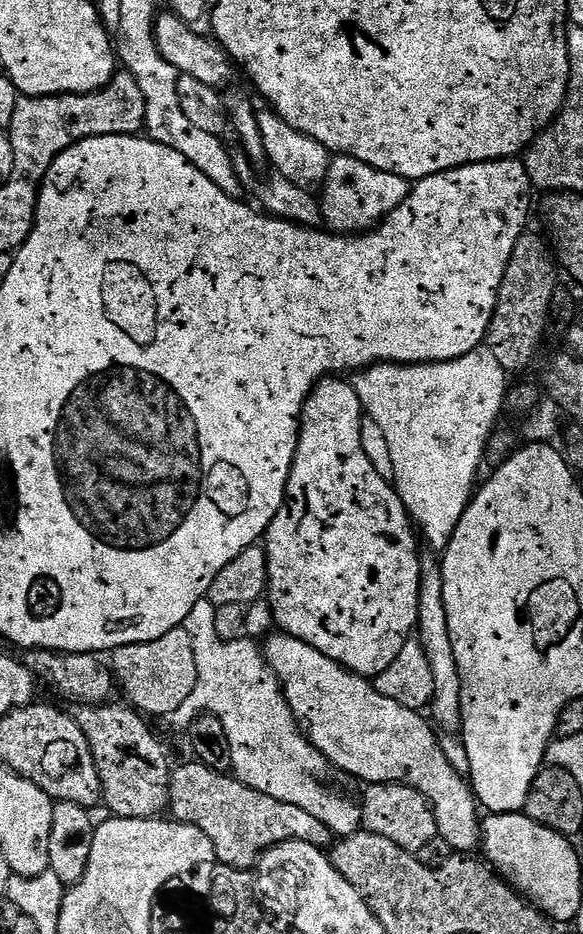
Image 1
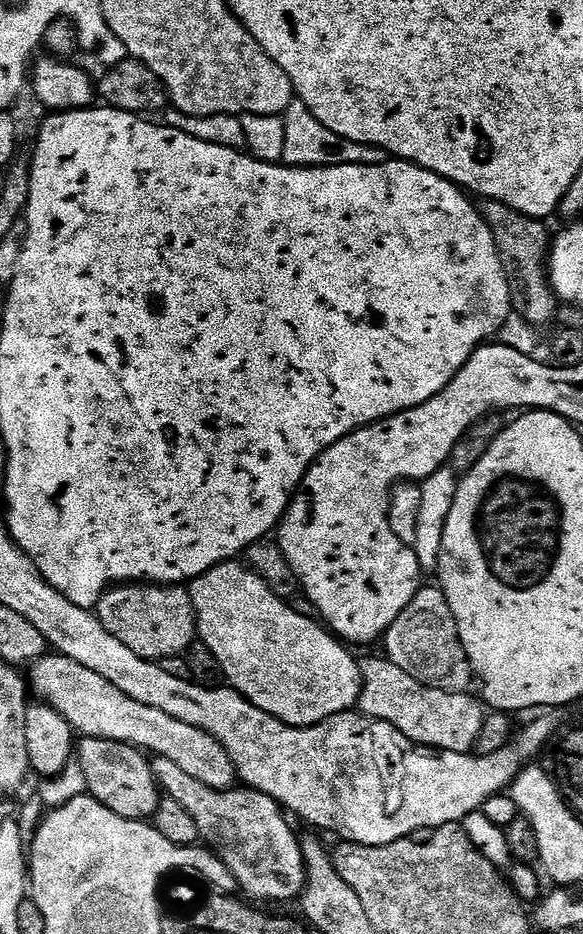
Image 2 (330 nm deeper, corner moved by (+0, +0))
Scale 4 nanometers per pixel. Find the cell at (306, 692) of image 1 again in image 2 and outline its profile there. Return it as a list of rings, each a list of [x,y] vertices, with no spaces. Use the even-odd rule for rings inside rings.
[[[229,562],[214,566],[210,570],[206,570],[206,574],[202,574],[196,580],[191,581],[190,591],[194,602],[194,610],[196,611],[196,631],[199,643],[206,645],[210,650],[210,654],[214,654],[214,658],[218,658],[220,672],[222,676],[228,679],[225,681],[230,687],[236,692],[241,692],[254,706],[258,706],[258,710],[262,710],[266,714],[278,718],[284,724],[289,724],[295,728],[309,728],[315,724],[321,724],[326,718],[330,718],[334,714],[351,712],[359,705],[360,691],[364,685],[360,673],[360,660],[357,657],[352,657],[347,652],[349,649],[323,623],[317,622],[313,618],[302,618],[302,614],[294,611],[287,599],[272,593],[270,586],[266,586],[266,582],[262,582],[260,575],[253,572],[247,563]]]

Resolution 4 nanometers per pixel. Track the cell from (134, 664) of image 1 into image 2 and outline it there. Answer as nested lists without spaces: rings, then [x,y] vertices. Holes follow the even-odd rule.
[[[129,582],[109,587],[94,609],[96,616],[118,638],[147,660],[157,662],[171,656],[184,656],[197,639],[196,611],[191,591],[184,586],[165,586],[151,582]]]

